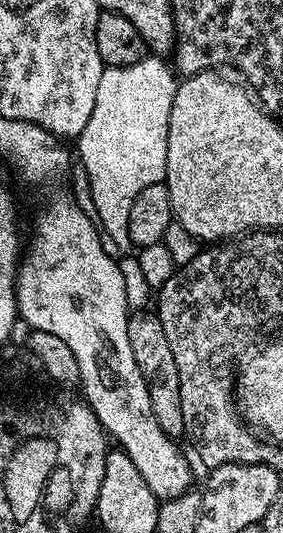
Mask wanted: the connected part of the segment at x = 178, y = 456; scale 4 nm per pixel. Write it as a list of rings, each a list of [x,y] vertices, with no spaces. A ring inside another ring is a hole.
[[[56,195],[44,208],[40,211],[40,216],[36,219],[36,232],[32,235],[32,240],[27,240],[26,250],[23,252],[20,265],[16,268],[16,309],[21,320],[24,319],[29,323],[32,331],[41,331],[42,333],[54,333],[54,337],[66,341],[66,345],[70,345],[70,349],[74,353],[74,358],[78,360],[78,373],[80,374],[79,386],[84,387],[84,395],[88,398],[87,406],[90,408],[95,422],[109,436],[112,435],[117,439],[119,450],[125,451],[130,457],[130,461],[134,461],[134,469],[138,469],[138,473],[142,473],[142,481],[146,481],[146,485],[150,487],[156,498],[161,501],[170,499],[178,499],[189,494],[188,486],[192,483],[192,467],[188,464],[186,456],[180,452],[180,447],[175,438],[166,434],[162,429],[162,425],[158,425],[158,417],[154,417],[154,405],[150,405],[150,393],[146,389],[146,381],[142,377],[142,369],[138,369],[138,361],[136,360],[137,351],[130,349],[129,334],[127,332],[127,323],[130,316],[128,309],[128,283],[124,280],[124,271],[108,256],[109,248],[106,246],[105,240],[102,238],[102,232],[94,222],[93,216],[87,211],[83,211],[76,203],[75,198],[64,195]]]

